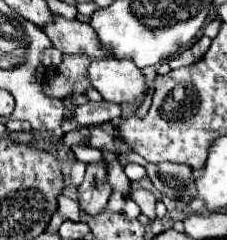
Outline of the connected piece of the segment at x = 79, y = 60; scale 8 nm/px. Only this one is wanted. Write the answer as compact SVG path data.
M66 54L56 74L44 84L44 94L48 94L50 98L60 98L60 100L70 94L82 94L90 86L86 76L88 62L90 58L84 58L80 54Z

